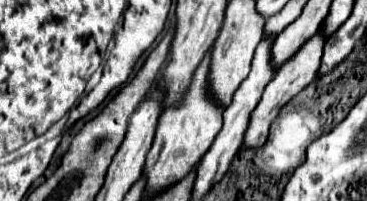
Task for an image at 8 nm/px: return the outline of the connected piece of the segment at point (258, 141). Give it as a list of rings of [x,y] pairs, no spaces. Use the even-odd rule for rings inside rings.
[[[315,33],[301,49],[295,57],[291,57],[273,77],[273,81],[265,87],[265,93],[261,95],[261,101],[257,105],[257,109],[253,109],[251,119],[249,119],[249,129],[245,131],[245,143],[241,145],[241,149],[255,149],[261,147],[265,143],[265,137],[269,135],[269,125],[273,123],[273,117],[277,117],[277,113],[281,111],[281,107],[285,103],[289,103],[295,95],[301,93],[301,89],[305,89],[317,75],[317,67],[321,65],[321,55],[323,55],[323,45],[325,45],[325,37],[321,33]]]

